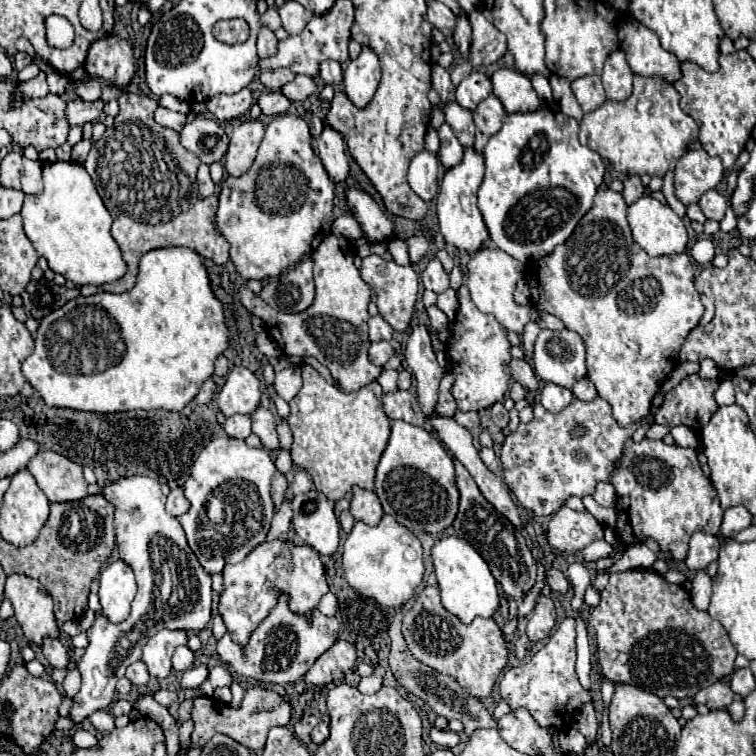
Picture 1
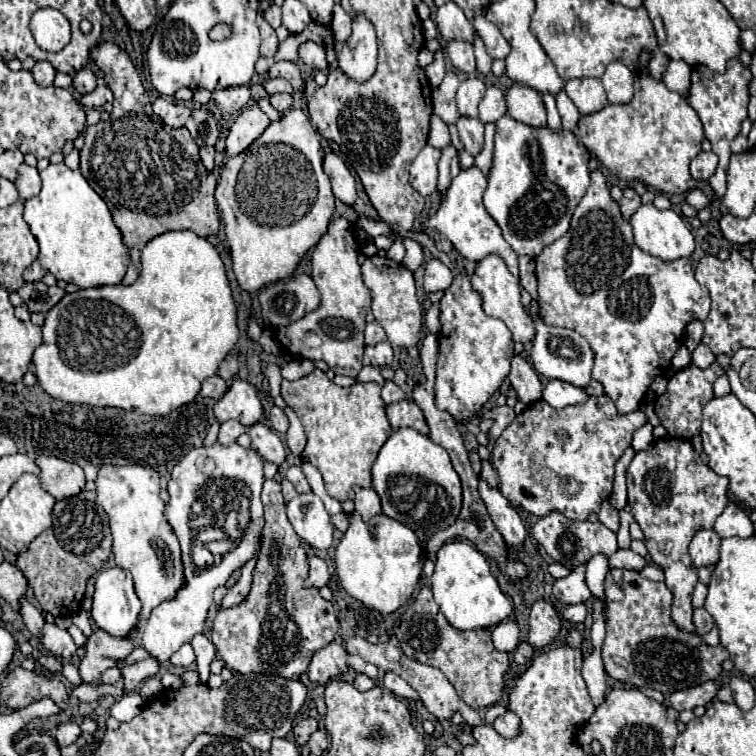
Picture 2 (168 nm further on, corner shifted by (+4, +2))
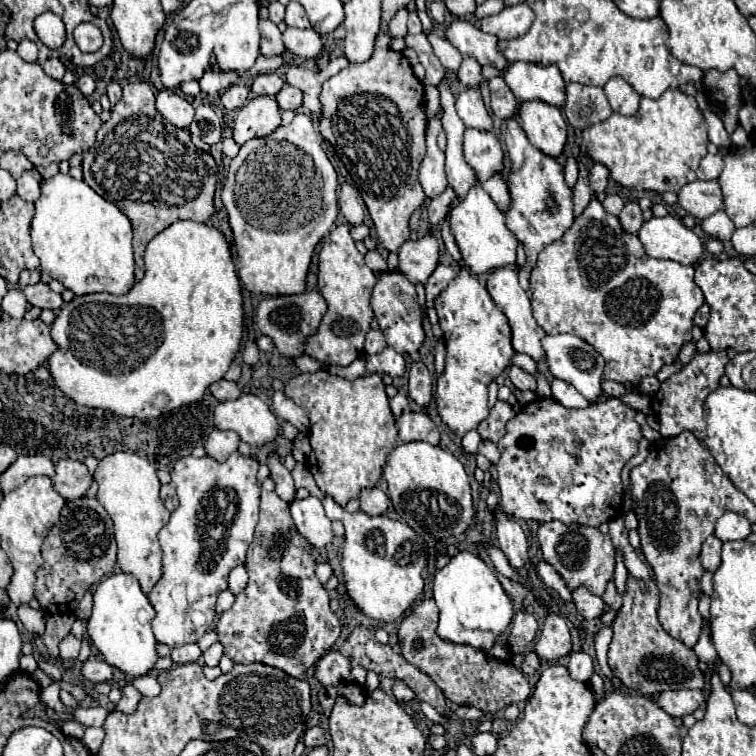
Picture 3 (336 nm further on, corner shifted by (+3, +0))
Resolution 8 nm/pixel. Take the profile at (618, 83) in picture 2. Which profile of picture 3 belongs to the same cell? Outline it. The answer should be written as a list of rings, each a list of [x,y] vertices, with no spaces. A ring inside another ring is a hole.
[[[613,76],[603,86],[603,90],[607,94],[607,100],[609,100],[613,112],[619,112],[619,114],[625,114],[625,116],[631,116],[631,114],[637,112],[641,96],[621,76]]]

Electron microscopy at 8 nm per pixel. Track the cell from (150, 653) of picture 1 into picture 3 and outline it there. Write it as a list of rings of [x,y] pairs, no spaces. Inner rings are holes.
[[[241,452],[231,454],[225,462],[217,462],[211,456],[179,458],[173,466],[171,478],[177,488],[179,506],[171,512],[171,520],[161,528],[159,542],[163,548],[163,576],[149,592],[149,602],[155,608],[155,618],[151,622],[155,640],[167,644],[169,648],[179,648],[189,642],[197,642],[215,620],[215,602],[219,592],[227,588],[227,576],[231,568],[245,562],[249,544],[253,542],[255,526],[259,520],[259,482],[257,482],[259,462]],[[233,488],[237,494],[237,516],[227,532],[227,548],[215,554],[215,568],[209,570],[203,558],[203,544],[197,532],[197,510],[201,500],[211,490]]]

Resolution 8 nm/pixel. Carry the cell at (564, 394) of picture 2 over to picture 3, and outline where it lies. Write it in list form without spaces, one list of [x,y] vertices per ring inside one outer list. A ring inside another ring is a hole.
[[[553,380],[551,390],[553,390],[551,398],[565,408],[587,408],[587,406],[593,404],[587,398],[583,398],[571,384],[567,384],[563,380]]]

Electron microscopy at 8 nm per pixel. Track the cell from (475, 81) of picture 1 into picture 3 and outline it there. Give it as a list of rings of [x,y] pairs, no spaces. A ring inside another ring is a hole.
[[[465,88],[457,96],[455,102],[459,118],[465,122],[467,128],[477,128],[477,130],[491,130],[491,118],[485,110],[483,98],[479,88]]]

